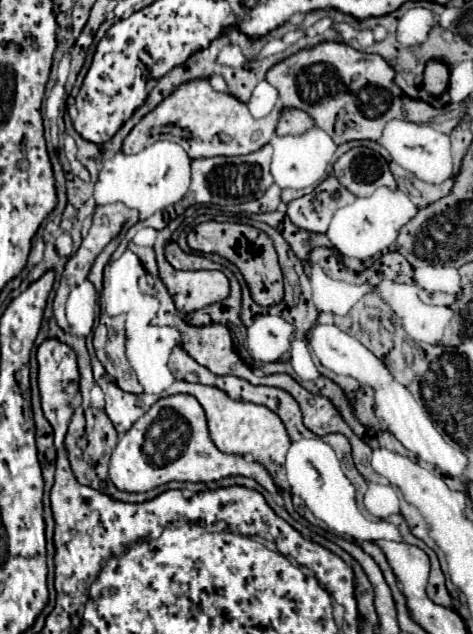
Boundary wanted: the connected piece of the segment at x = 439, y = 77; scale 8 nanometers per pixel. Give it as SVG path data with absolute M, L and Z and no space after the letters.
M430 61L424 69L424 81L422 87L430 93L430 95L440 95L448 89L450 83L450 69L448 65L444 65L442 61Z

